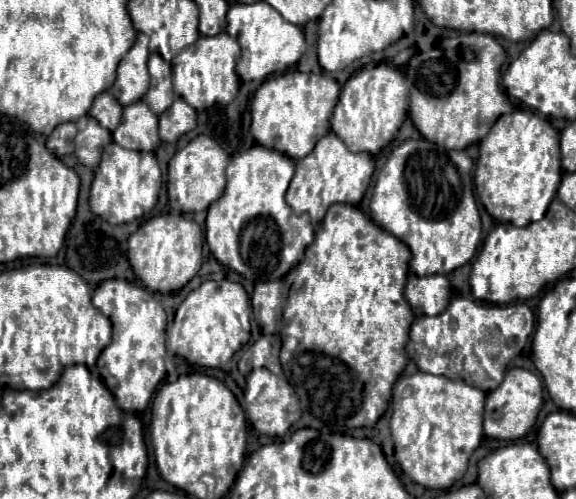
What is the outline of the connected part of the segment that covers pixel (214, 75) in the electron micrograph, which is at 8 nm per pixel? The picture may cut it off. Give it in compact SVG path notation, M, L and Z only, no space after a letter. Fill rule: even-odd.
M225 31L217 37L199 37L191 47L183 49L173 57L173 91L177 97L185 99L197 111L209 109L213 105L227 105L235 99L239 91L239 77L235 65L241 57L241 49L233 37Z

